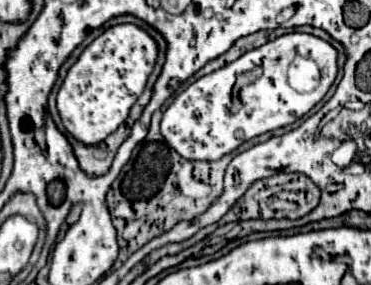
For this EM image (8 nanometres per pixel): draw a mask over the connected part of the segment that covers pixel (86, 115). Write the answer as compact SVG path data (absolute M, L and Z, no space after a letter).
M120 24L100 34L68 70L58 92L58 112L66 130L84 144L98 144L126 118L156 64L156 42L134 24Z

